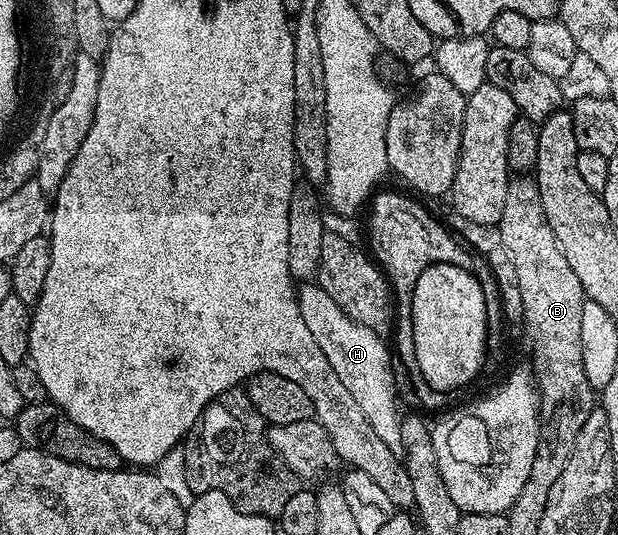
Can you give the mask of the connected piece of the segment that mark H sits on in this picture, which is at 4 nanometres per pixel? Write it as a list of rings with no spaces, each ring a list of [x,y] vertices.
[[[305,281],[300,284],[297,291],[297,304],[299,313],[303,313],[303,322],[306,323],[307,329],[311,329],[316,343],[319,344],[319,349],[323,349],[323,357],[327,357],[327,361],[331,361],[331,369],[335,369],[339,381],[343,381],[343,386],[350,391],[351,397],[355,397],[355,405],[359,405],[363,417],[367,417],[367,425],[371,425],[371,429],[375,429],[375,437],[379,437],[379,441],[383,441],[383,445],[387,445],[387,449],[400,452],[402,450],[401,420],[403,411],[397,408],[397,379],[393,376],[395,359],[390,348],[389,351],[385,348],[385,343],[381,340],[384,338],[371,328],[364,327],[351,317],[347,317],[347,313],[343,313],[343,309],[339,309],[339,305],[335,305],[335,301],[316,281]]]

